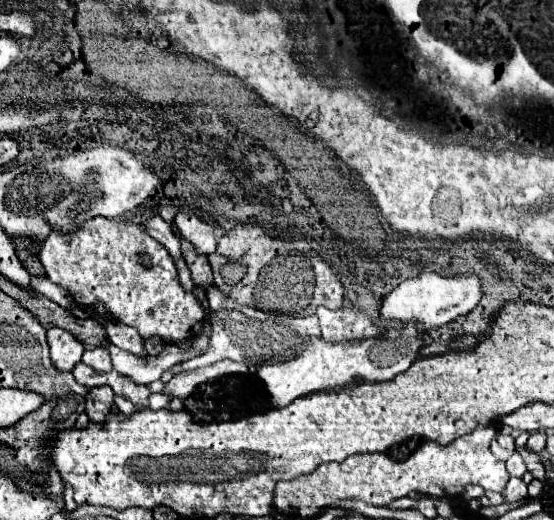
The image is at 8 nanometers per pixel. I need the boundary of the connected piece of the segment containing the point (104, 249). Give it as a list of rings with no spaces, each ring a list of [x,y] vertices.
[[[94,217],[86,221],[74,235],[60,235],[52,231],[52,235],[44,241],[40,261],[46,269],[48,279],[66,289],[77,304],[96,307],[102,303],[112,319],[134,327],[142,339],[152,339],[158,335],[166,345],[174,345],[178,341],[192,339],[202,331],[202,305],[192,293],[186,293],[182,289],[172,257],[156,239],[146,233],[142,223]]]

